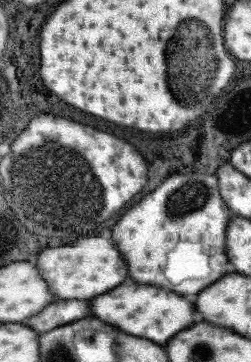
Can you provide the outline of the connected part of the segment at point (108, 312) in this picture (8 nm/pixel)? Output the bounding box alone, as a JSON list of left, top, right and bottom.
[90,284,192,344]

